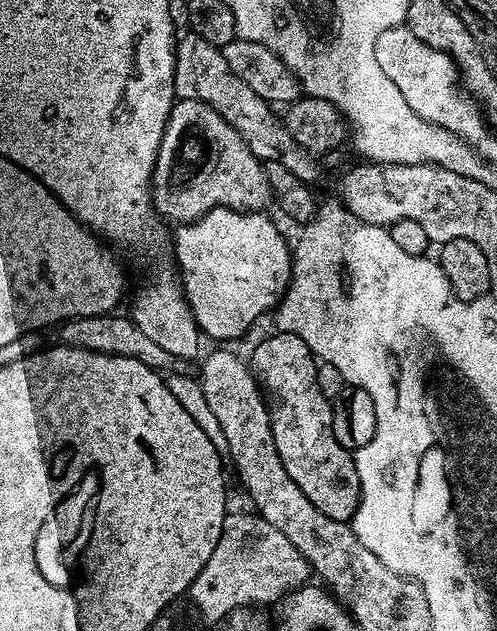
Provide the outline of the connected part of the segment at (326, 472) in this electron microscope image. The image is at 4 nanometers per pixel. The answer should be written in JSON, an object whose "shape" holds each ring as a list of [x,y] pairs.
{"shape":[[[281,331],[274,332],[273,337],[258,343],[257,350],[254,351],[253,357],[251,356],[251,365],[256,376],[263,382],[263,389],[267,394],[269,417],[273,420],[273,434],[277,450],[281,457],[293,457],[293,461],[285,463],[289,474],[303,492],[306,489],[313,489],[311,503],[315,503],[315,507],[319,507],[331,519],[348,522],[360,503],[360,476],[356,471],[354,454],[350,450],[345,450],[348,448],[342,444],[338,434],[333,431],[334,406],[329,405],[326,390],[323,388],[321,392],[317,393],[317,390],[323,387],[321,377],[313,381],[314,375],[319,373],[318,358],[312,350],[305,353],[305,349],[309,345],[307,342],[300,345],[300,342],[293,341],[293,333],[290,337],[284,337]]]}

